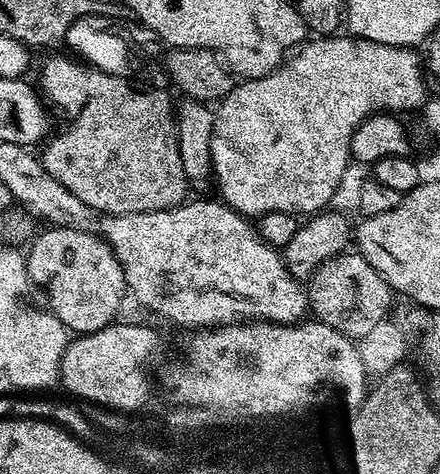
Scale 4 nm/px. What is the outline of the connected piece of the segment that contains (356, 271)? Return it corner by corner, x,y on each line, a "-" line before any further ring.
357,251
342,252
319,265
307,282
306,292
311,316
353,339
369,335
383,326
394,298
393,289
383,275

